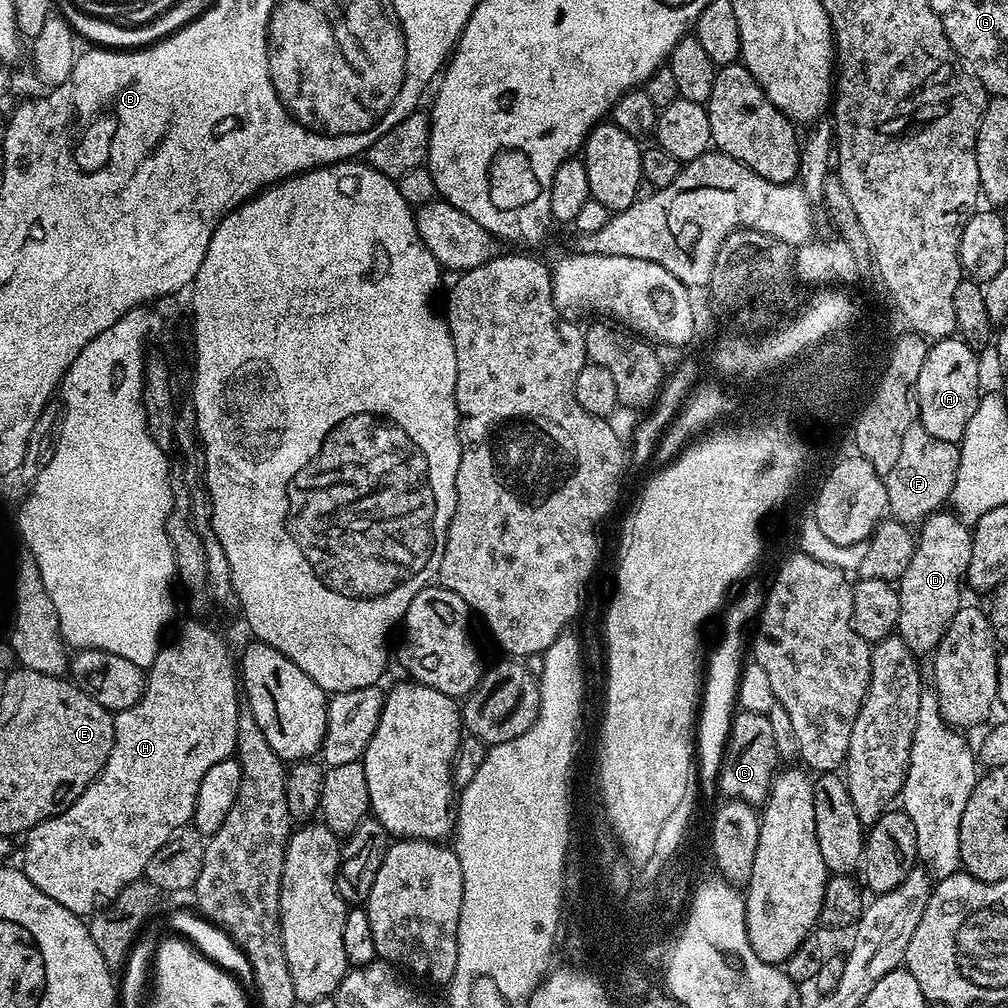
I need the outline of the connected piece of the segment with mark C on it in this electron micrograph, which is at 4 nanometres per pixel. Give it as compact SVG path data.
M740 710L733 715L732 725L728 731L728 741L724 747L724 757L720 763L720 774L718 777L718 792L721 797L730 800L741 800L753 806L763 805L768 799L768 791L772 785L772 777L778 771L778 755L775 750L773 729L770 727L767 715L760 710L751 710L752 712L744 712L748 710Z

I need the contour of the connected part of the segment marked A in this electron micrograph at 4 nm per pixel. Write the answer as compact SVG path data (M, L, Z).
M960 338L935 341L929 347L926 362L922 362L922 370L918 373L918 423L934 434L934 438L942 438L942 442L956 444L962 439L966 424L973 417L981 398L980 364L972 352L975 352L973 345Z

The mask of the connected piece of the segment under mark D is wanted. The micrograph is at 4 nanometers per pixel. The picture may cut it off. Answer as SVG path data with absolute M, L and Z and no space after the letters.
M941 510L932 513L927 520L919 525L918 535L915 537L916 549L910 566L906 566L906 574L902 574L898 581L900 594L900 613L896 623L896 632L910 646L910 650L917 654L932 654L940 639L946 634L954 614L962 606L960 600L960 584L965 583L970 566L970 550L972 549L972 533L969 525L959 519L955 511Z

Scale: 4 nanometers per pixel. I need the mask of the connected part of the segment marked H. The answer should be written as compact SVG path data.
M200 620L190 621L177 634L176 641L173 644L165 643L161 647L160 652L154 658L154 662L146 670L144 693L140 701L126 710L115 713L114 746L110 750L110 758L106 758L106 766L96 775L96 781L62 814L34 826L23 837L24 864L22 863L22 871L28 875L30 882L34 882L34 886L38 886L38 890L42 890L42 894L54 898L54 902L66 906L66 910L70 910L75 916L81 918L91 917L100 909L108 907L114 897L127 884L132 884L145 875L150 858L154 858L154 854L158 854L158 850L162 850L162 846L179 828L185 827L191 821L198 798L198 786L202 786L203 776L208 773L210 766L215 766L217 762L229 759L236 751L238 714L241 707L242 688L238 683L238 664L234 659L234 652L232 656L227 642L210 625L203 624Z

